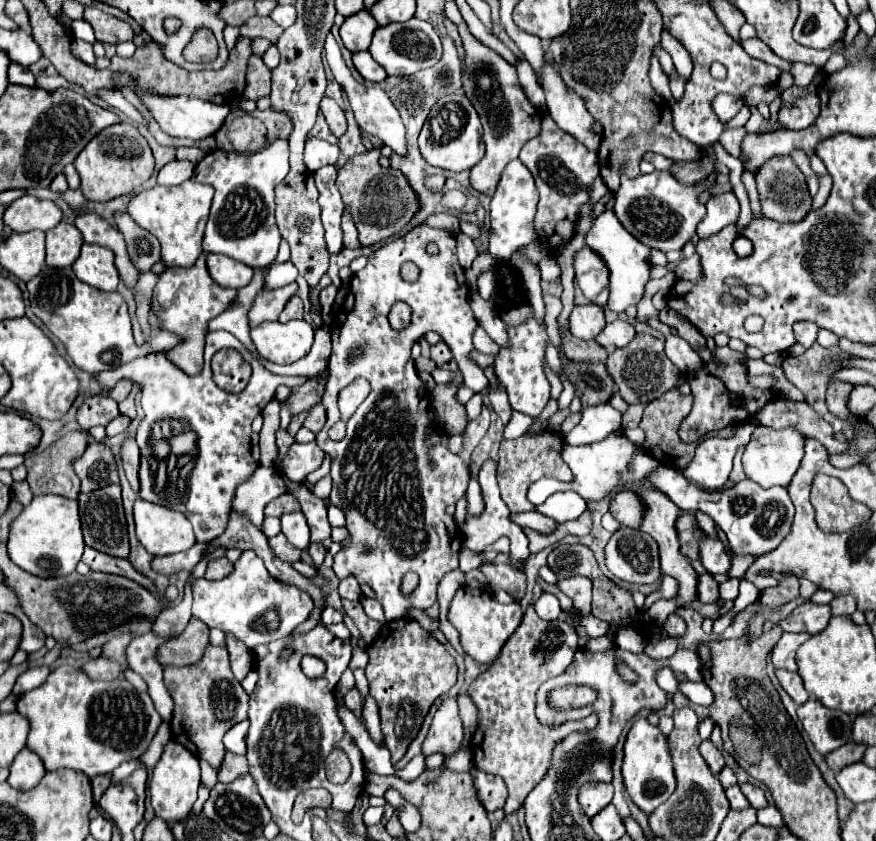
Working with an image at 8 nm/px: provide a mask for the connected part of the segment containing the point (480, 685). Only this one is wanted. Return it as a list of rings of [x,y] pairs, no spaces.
[[[529,605],[517,633],[509,637],[493,665],[467,689],[479,711],[479,727],[471,741],[475,745],[473,763],[485,773],[503,777],[509,789],[509,797],[503,807],[505,815],[517,811],[527,793],[541,781],[545,769],[549,767],[551,749],[557,741],[561,741],[561,737],[567,737],[579,729],[593,729],[593,725],[597,725],[597,713],[591,713],[585,719],[565,721],[563,725],[543,725],[535,715],[537,689],[547,679],[561,675],[573,661],[577,649],[579,635],[569,623],[565,623],[561,617],[557,621],[543,621],[535,613],[533,605]]]

